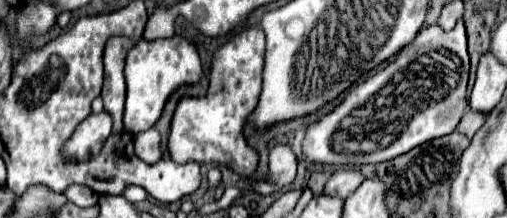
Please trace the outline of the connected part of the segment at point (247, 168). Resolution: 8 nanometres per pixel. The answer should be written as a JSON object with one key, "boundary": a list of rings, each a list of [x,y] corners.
{"boundary":[[[244,28],[226,40],[212,58],[210,88],[200,98],[182,98],[176,106],[168,150],[180,164],[186,160],[224,164],[238,174],[252,174],[258,166],[258,154],[242,136],[246,118],[258,104],[264,66],[264,32],[262,28]]]}

